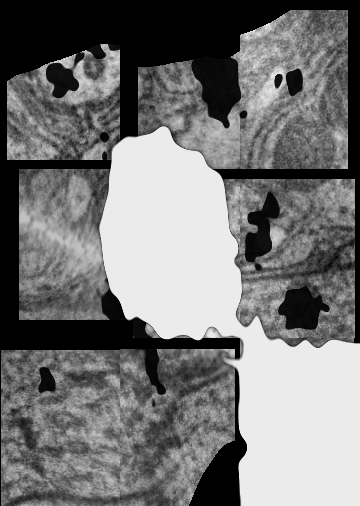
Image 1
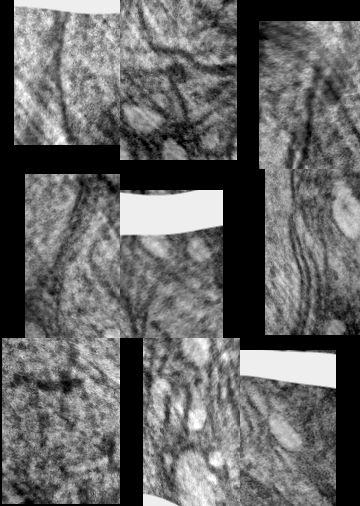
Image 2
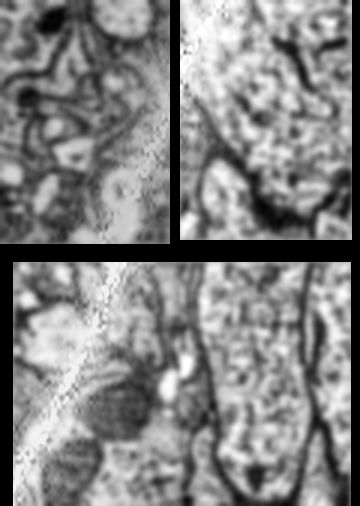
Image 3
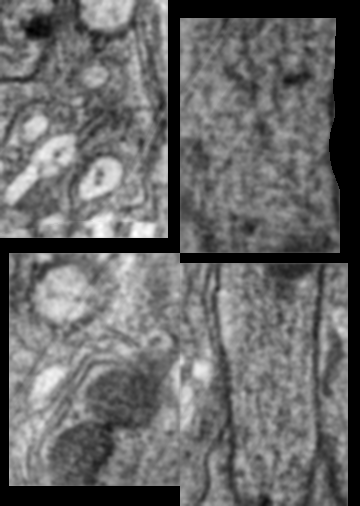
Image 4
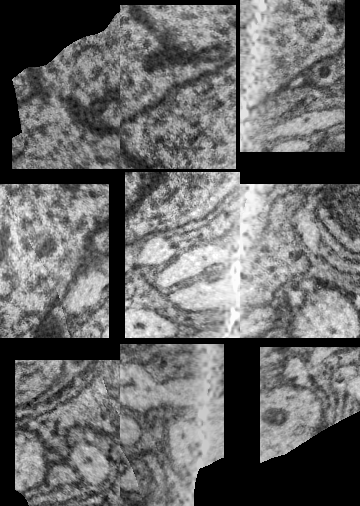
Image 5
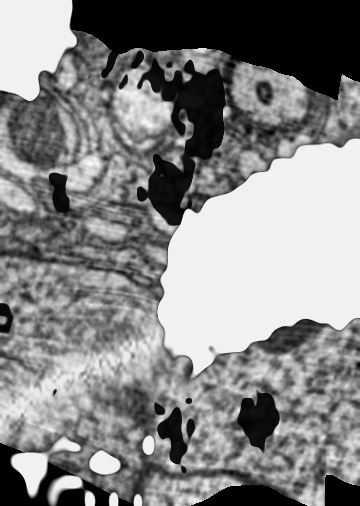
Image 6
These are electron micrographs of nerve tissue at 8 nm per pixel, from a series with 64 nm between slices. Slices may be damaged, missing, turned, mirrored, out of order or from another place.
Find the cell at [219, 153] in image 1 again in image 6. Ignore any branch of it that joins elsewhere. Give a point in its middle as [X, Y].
[140, 103]

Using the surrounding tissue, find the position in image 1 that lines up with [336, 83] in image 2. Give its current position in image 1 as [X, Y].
[203, 364]

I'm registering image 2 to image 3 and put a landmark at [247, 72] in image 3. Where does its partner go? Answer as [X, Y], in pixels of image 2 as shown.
[115, 408]

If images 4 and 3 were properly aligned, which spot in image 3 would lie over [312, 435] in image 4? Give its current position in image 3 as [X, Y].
[305, 425]

